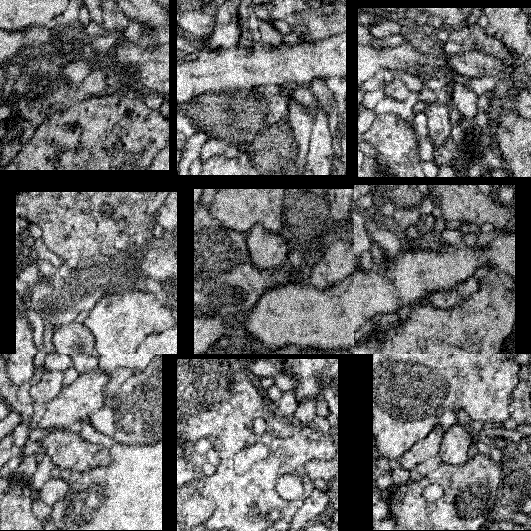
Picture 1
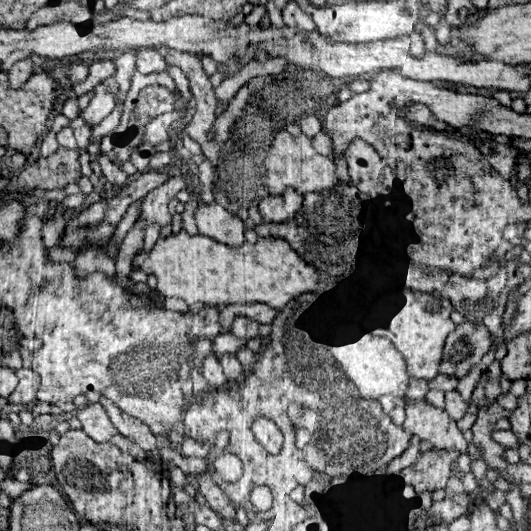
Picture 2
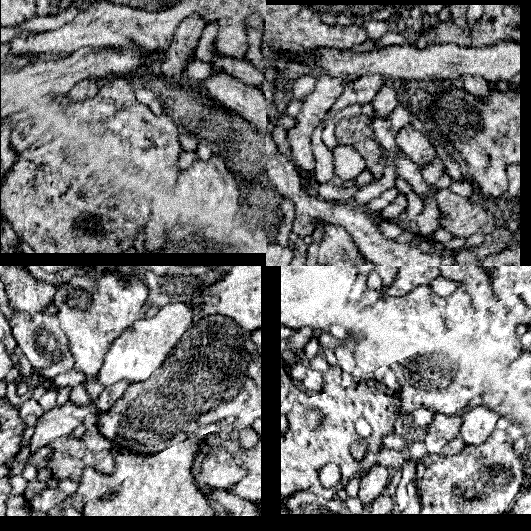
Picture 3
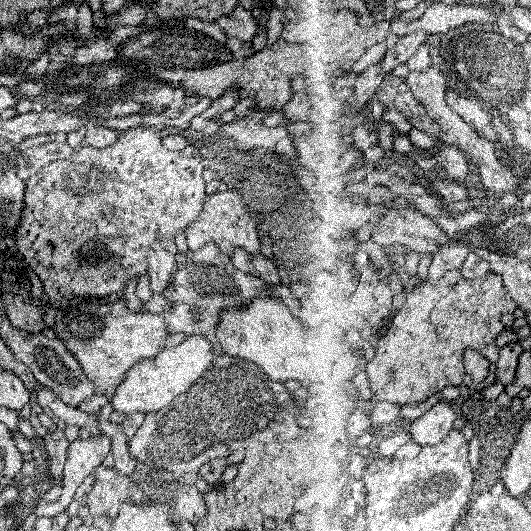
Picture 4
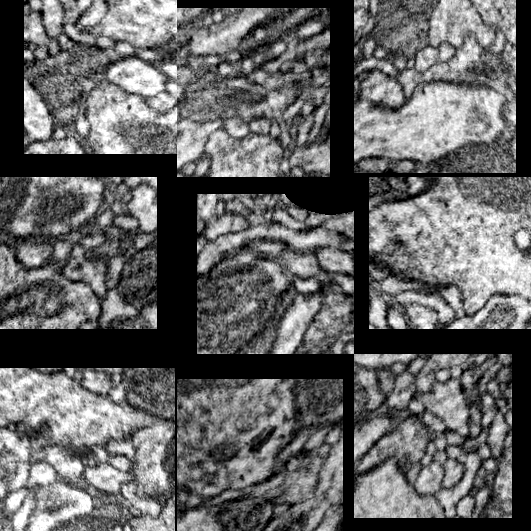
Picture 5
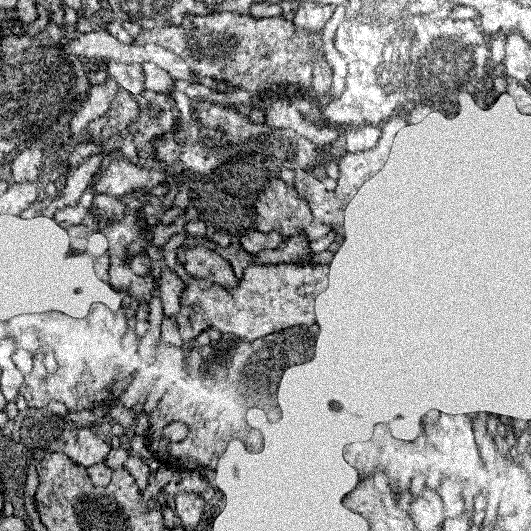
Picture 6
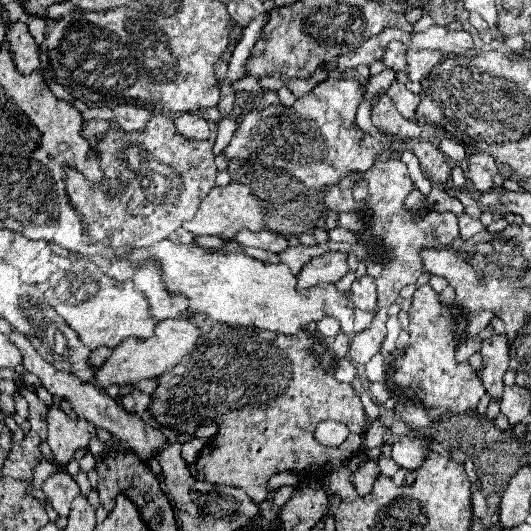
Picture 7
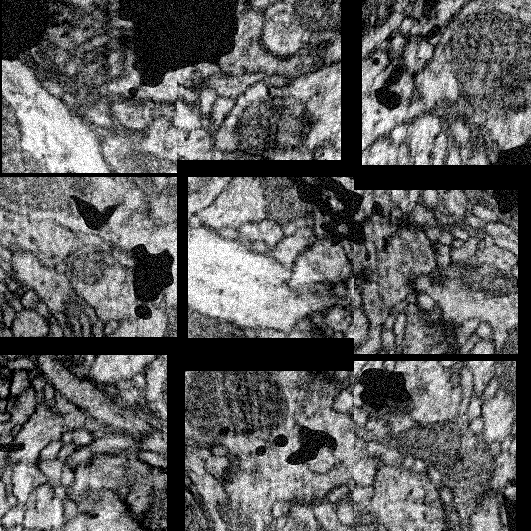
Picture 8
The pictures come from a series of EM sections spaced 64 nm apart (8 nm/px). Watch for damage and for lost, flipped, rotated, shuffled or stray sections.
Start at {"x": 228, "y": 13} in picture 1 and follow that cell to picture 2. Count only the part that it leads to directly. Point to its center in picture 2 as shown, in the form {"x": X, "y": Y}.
{"x": 293, "y": 16}

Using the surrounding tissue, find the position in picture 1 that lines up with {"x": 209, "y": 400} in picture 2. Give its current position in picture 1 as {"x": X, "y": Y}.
{"x": 313, "y": 428}

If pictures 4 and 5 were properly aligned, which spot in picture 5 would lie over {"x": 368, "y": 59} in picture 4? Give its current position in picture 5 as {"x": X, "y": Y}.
{"x": 347, "y": 245}

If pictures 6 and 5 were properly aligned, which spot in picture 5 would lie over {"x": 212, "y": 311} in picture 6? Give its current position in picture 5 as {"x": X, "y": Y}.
{"x": 375, "y": 135}

